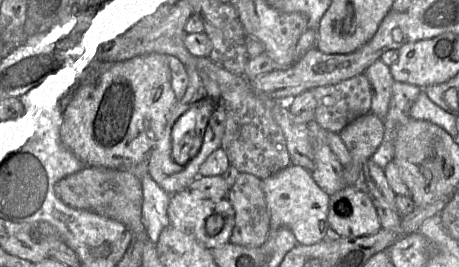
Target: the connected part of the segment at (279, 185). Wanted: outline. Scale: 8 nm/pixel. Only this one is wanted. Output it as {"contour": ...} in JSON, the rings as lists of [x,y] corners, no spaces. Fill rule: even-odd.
{"contour":[[[291,163],[262,180],[262,189],[271,215],[271,230],[289,228],[298,244],[312,245],[332,236],[328,223],[328,195],[313,179],[311,172]]]}

